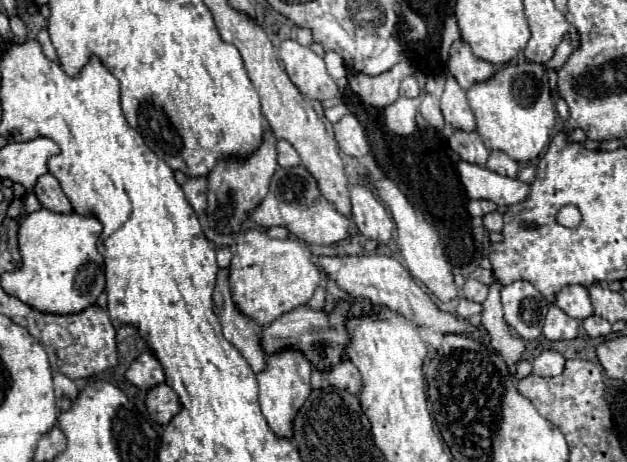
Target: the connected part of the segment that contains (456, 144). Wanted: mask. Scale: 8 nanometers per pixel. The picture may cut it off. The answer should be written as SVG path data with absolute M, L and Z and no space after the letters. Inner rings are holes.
M454 131L452 139L450 139L450 147L452 151L456 151L460 155L462 161L474 163L474 165L486 165L490 151L484 147L482 137L478 133L464 133L464 131Z

